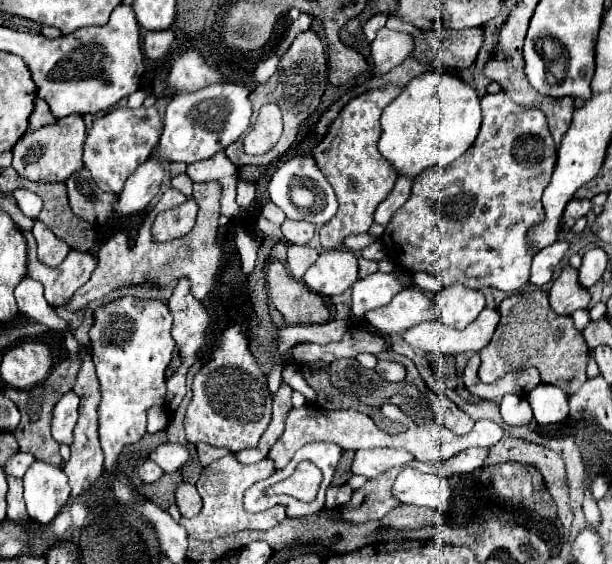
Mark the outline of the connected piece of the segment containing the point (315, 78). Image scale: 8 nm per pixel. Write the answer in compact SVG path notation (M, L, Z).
M306 30L302 34L296 36L294 44L288 48L288 52L284 54L284 58L280 60L278 64L278 70L276 74L270 78L270 82L262 84L262 86L256 86L250 94L250 102L252 106L262 106L262 104L268 104L268 102L274 102L280 110L282 110L282 118L284 118L284 132L276 144L274 150L270 150L268 154L264 156L248 156L244 154L242 150L242 138L238 138L238 142L232 142L224 152L228 156L230 162L234 162L234 166L246 166L246 164L254 164L254 166L268 166L272 160L280 158L296 140L296 134L302 126L302 122L312 114L316 112L318 104L320 104L320 96L324 94L326 90L326 82L328 82L328 76L326 76L326 54L324 54L324 44L320 42L320 38L312 32L312 30Z

